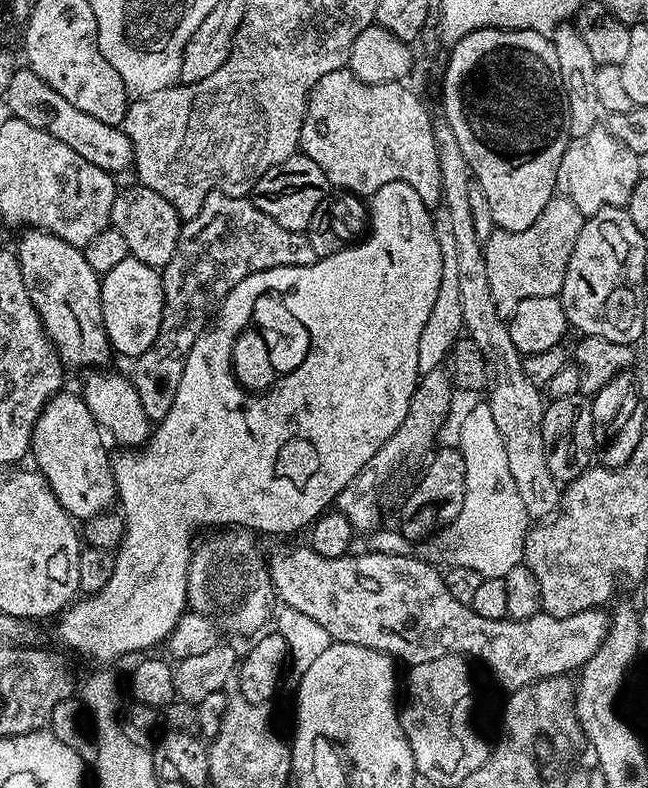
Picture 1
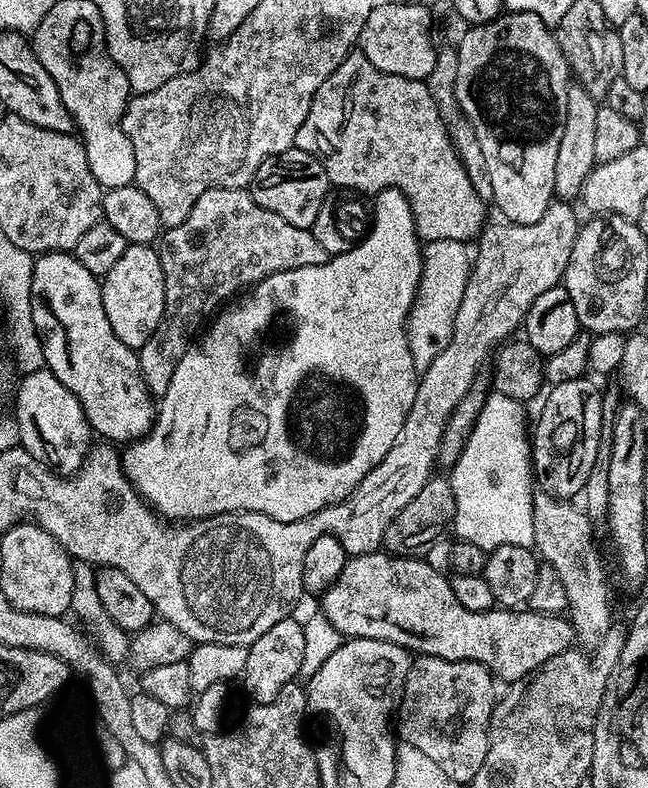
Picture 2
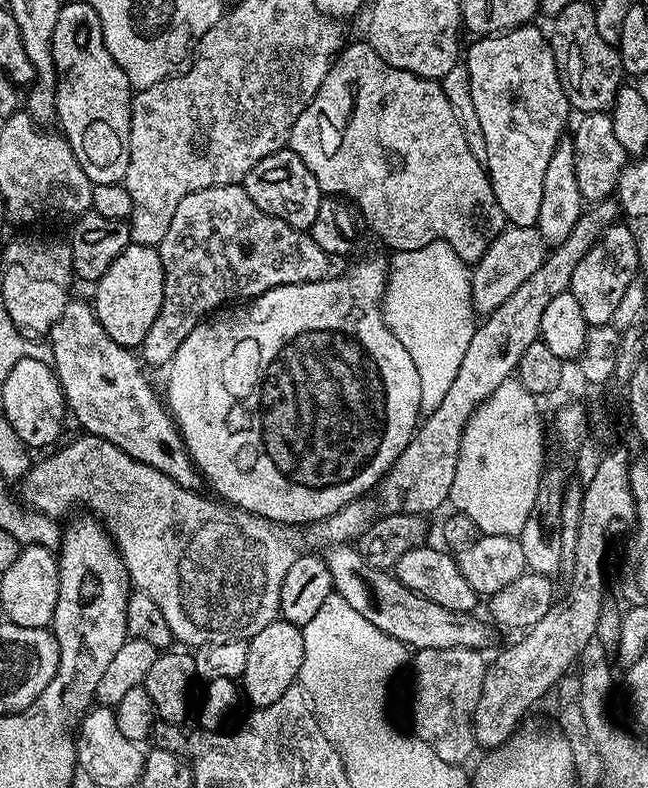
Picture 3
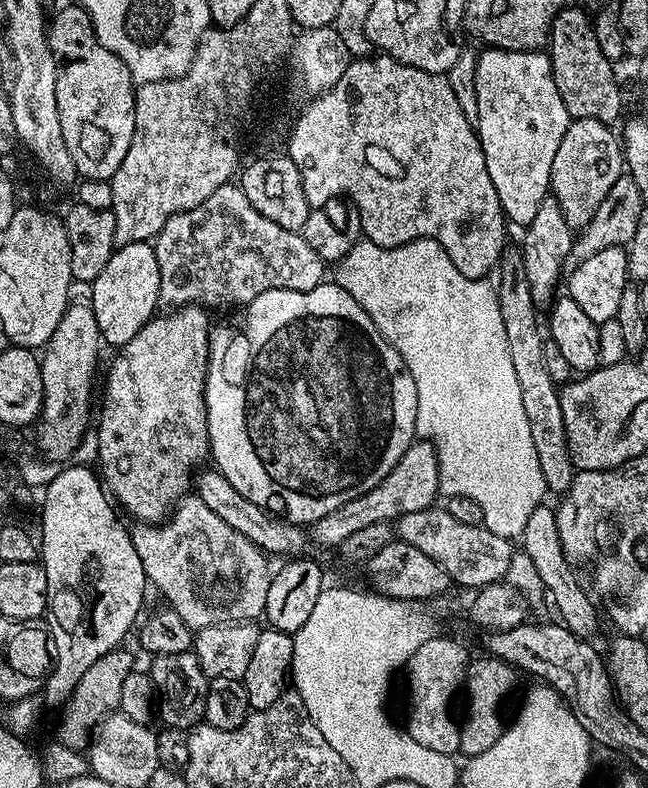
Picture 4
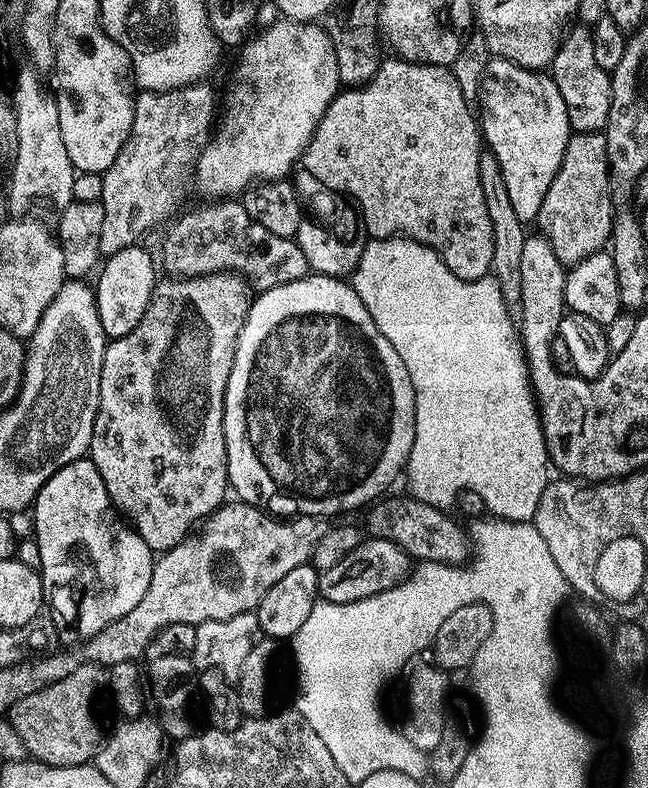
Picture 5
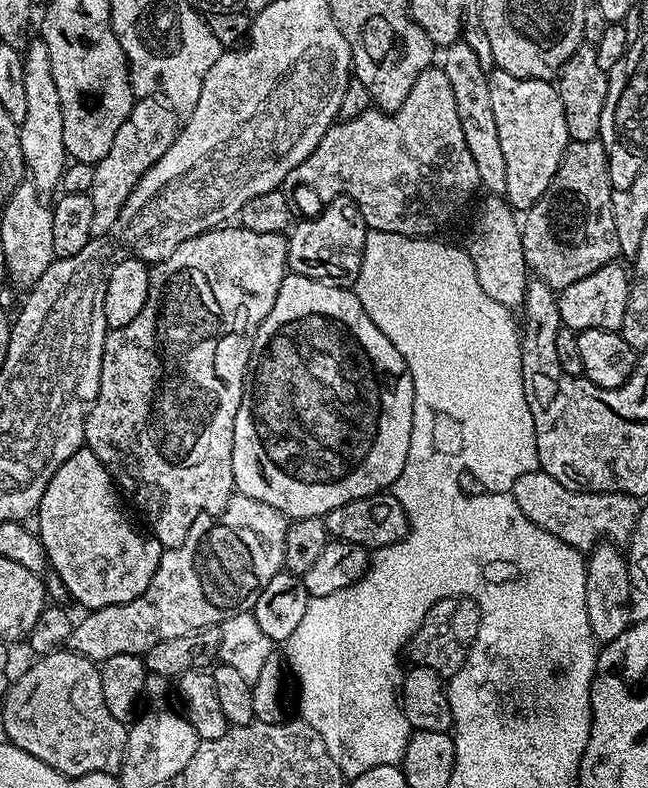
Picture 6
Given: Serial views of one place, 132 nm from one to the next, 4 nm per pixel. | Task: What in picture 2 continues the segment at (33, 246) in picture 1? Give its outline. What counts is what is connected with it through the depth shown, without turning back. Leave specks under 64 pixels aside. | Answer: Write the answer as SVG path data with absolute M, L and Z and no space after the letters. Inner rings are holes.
M45 252L37 255L32 266L32 321L40 336L47 371L52 372L54 378L58 378L58 382L62 382L62 386L66 386L66 390L70 390L70 394L74 394L74 398L78 398L88 419L88 425L92 427L92 431L97 437L124 446L133 440L140 440L152 431L154 397L148 393L148 387L140 373L140 358L137 349L126 346L126 342L122 342L122 338L118 338L118 334L114 334L114 330L110 326L110 318L106 318L106 306L102 306L100 285L101 281L94 274L90 274L90 270L86 270L86 266L82 266L82 262L78 262L72 252Z

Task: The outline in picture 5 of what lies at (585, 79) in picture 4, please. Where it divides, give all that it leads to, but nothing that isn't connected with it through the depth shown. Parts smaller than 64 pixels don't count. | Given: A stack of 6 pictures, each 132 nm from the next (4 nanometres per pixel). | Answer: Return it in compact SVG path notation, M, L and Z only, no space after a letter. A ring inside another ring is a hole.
M572 26L565 31L552 59L550 75L558 86L558 94L562 94L562 102L566 102L569 129L572 132L603 132L610 118L612 78L598 66L591 27Z

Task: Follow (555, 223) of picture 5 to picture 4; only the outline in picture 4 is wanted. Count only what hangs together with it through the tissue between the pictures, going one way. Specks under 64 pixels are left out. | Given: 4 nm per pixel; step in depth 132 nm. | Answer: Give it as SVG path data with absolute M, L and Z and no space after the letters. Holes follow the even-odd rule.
M594 118L572 120L566 134L562 134L558 154L554 154L550 192L556 197L558 206L562 206L562 218L566 218L573 230L585 228L590 218L594 218L594 210L602 206L602 198L606 198L610 186L614 186L625 171L622 140L612 131L609 125Z

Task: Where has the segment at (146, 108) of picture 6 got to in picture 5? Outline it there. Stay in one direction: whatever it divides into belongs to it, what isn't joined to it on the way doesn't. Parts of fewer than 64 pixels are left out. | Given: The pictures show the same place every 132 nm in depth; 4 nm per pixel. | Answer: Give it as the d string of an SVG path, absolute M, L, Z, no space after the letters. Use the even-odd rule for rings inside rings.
M207 83L189 84L187 88L172 88L168 92L141 91L135 97L134 122L122 150L118 150L118 158L114 158L114 166L107 168L102 174L102 198L100 205L104 208L102 218L101 257L107 258L118 254L118 250L126 250L137 243L136 240L147 228L162 219L176 204L180 196L180 183L184 175L196 163L196 157L204 149L214 128L214 113L218 108L218 100L212 97Z

